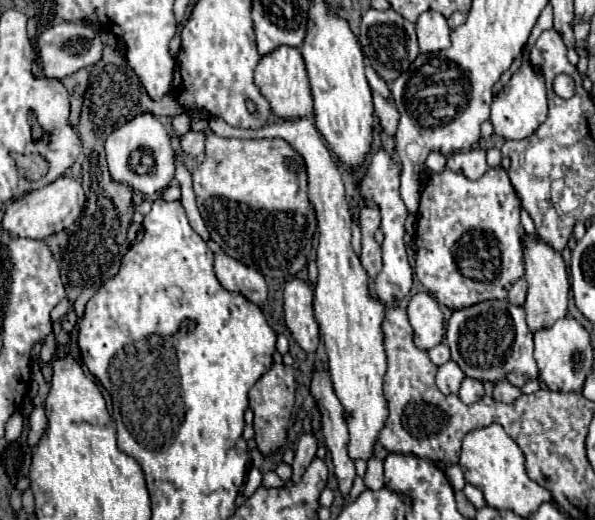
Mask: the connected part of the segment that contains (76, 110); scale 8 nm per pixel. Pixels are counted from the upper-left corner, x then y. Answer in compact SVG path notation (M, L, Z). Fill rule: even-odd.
M80 69L80 71L64 77L62 79L62 85L68 89L68 95L70 95L70 107L72 107L70 125L76 125L78 123L78 117L80 117L82 97L84 97L84 91L86 91L86 85L88 85L88 71L86 69Z

